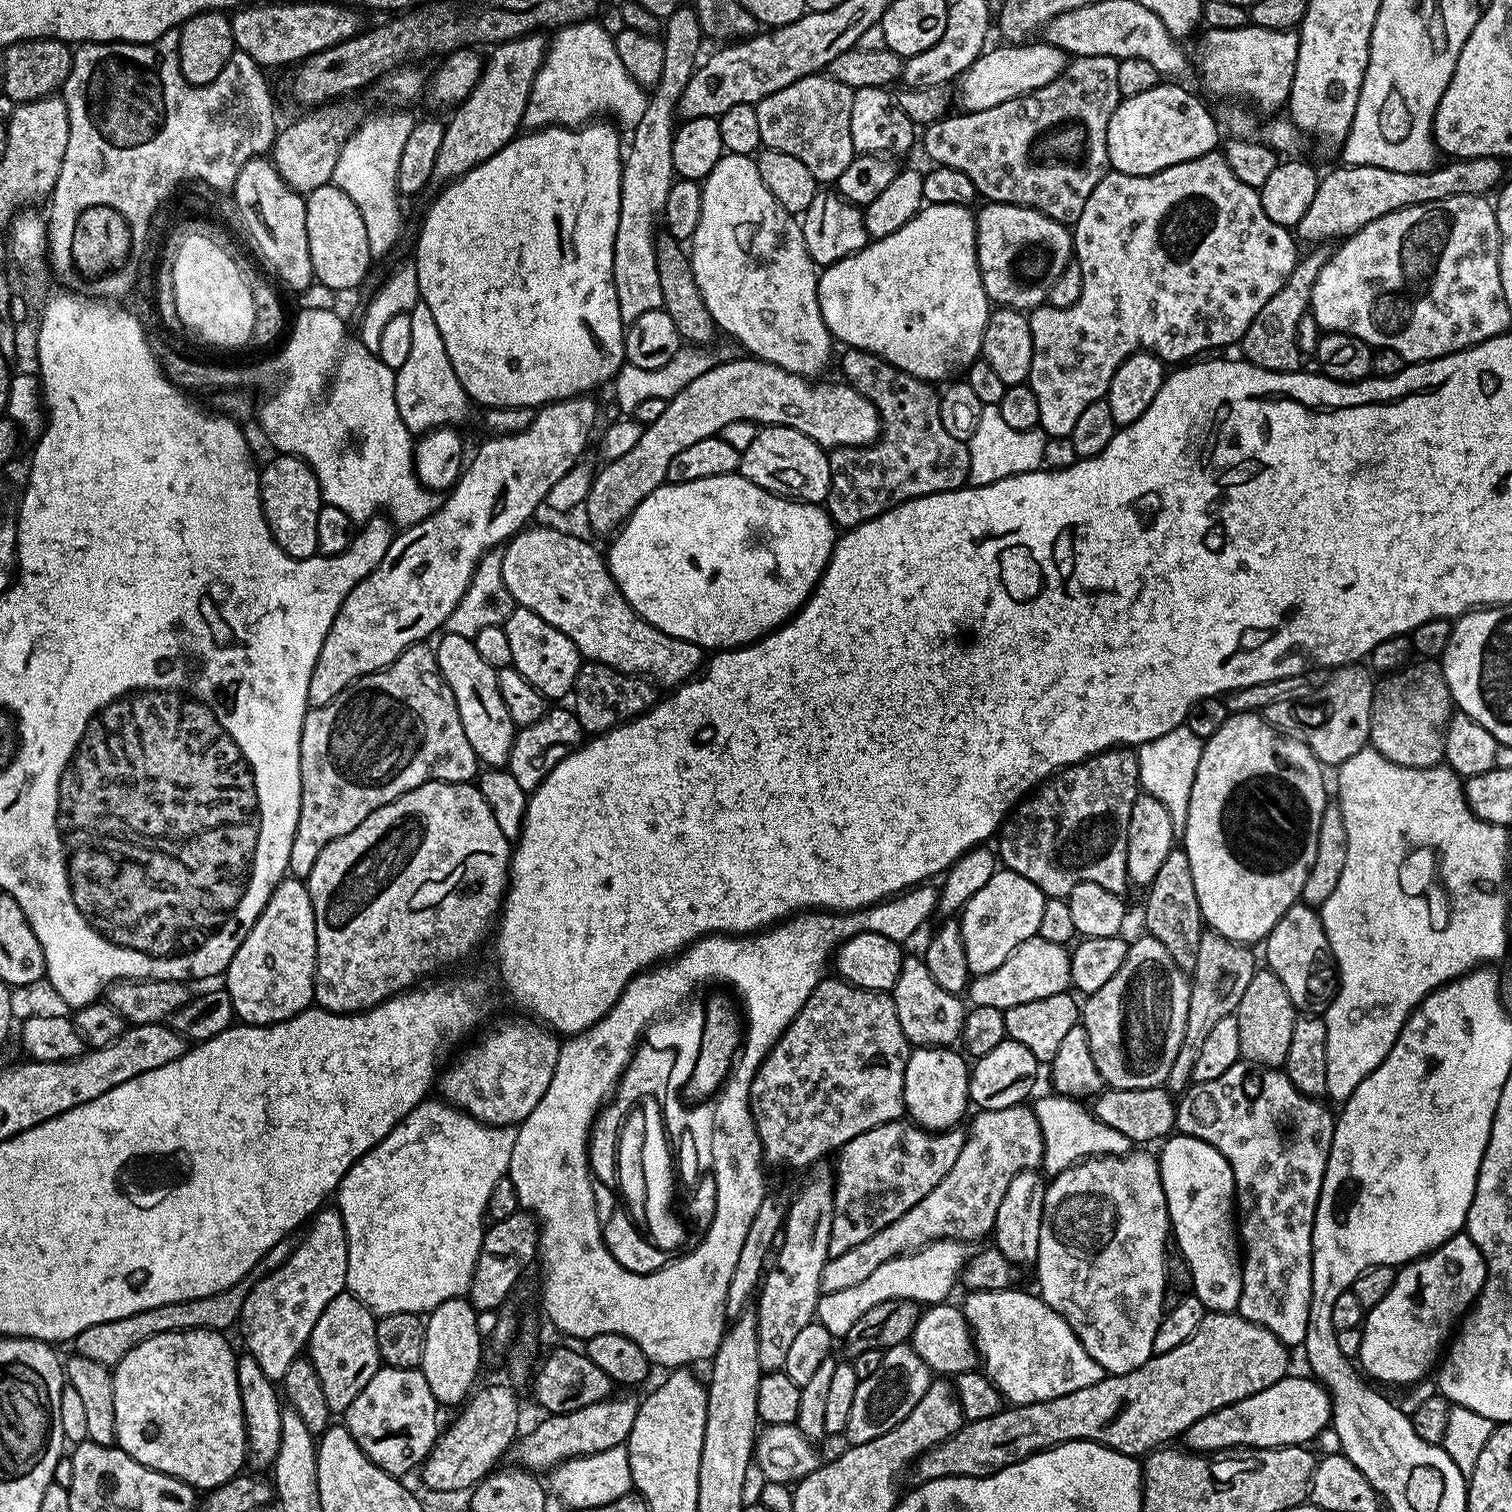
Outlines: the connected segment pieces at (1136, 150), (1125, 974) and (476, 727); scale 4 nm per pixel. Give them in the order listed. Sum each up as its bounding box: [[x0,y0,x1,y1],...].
[[1106,82,1222,176],[1082,934,1191,1089],[434,631,518,766]]

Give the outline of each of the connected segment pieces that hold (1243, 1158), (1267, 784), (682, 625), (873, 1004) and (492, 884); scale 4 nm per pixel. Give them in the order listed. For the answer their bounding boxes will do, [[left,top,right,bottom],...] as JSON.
[[1175,1062,1334,1346],[1182,711,1330,946],[606,474,838,650],[748,978,910,1168],[307,780,510,1012]]

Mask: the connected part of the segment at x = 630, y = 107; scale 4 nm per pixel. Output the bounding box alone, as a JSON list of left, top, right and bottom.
[522,19,649,130]

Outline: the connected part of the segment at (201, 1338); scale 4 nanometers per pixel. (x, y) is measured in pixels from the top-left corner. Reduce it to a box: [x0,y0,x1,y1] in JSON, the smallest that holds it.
[112,1328,248,1490]

